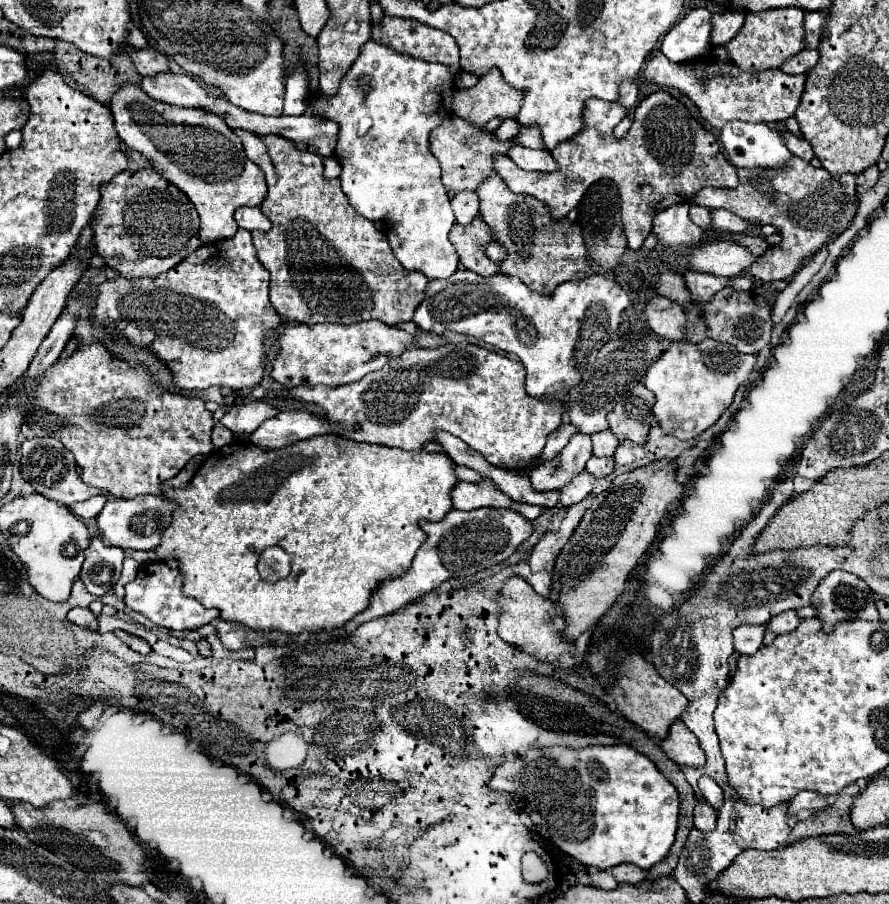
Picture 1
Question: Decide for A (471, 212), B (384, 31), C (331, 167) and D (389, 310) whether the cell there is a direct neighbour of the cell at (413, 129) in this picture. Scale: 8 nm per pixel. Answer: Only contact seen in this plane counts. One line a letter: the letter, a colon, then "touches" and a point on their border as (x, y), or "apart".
A: touches (452, 211)
B: touches (414, 56)
C: touches (339, 164)
D: touches (399, 261)

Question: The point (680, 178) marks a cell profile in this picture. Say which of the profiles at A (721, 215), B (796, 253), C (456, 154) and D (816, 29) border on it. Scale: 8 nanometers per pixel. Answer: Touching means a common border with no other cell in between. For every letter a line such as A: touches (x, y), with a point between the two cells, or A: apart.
A: apart
B: touches (718, 187)
C: touches (496, 156)
D: apart

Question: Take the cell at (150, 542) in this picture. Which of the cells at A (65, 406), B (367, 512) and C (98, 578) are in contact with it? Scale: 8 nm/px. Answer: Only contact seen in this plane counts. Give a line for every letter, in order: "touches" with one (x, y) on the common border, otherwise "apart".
A: touches (136, 496)
B: touches (172, 516)
C: touches (110, 542)

